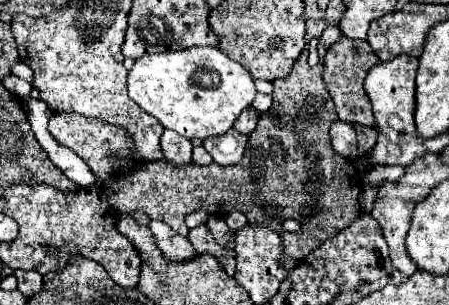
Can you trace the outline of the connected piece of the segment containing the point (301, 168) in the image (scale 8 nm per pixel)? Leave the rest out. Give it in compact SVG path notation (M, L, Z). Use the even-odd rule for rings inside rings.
M305 47L291 73L273 81L273 105L259 117L255 131L249 135L241 163L229 167L217 163L207 167L195 163L173 167L167 161L147 163L105 185L109 189L109 205L119 213L143 211L151 219L171 225L179 235L187 233L187 213L203 209L209 215L225 217L231 211L241 211L251 225L279 231L283 253L295 261L303 261L321 243L349 227L361 215L361 179L355 165L331 147L329 127L337 121L335 105L323 83L323 61L319 59L315 67L309 67L307 55L309 51ZM315 205L319 205L317 213L305 219L303 211L311 211ZM287 217L299 221L301 229L295 233L283 231L279 223Z

